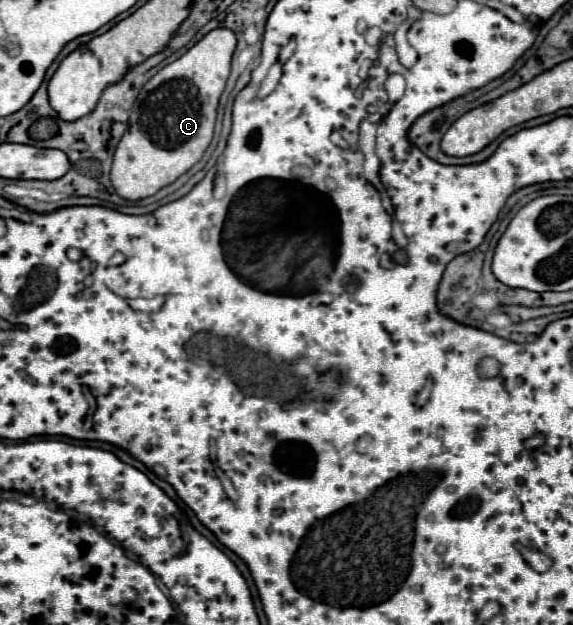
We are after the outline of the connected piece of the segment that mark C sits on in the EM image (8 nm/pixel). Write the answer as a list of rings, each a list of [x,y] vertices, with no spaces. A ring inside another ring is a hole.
[[[210,30],[210,34],[206,34],[200,42],[196,42],[184,56],[158,70],[148,80],[148,84],[144,84],[130,112],[130,126],[122,136],[122,142],[118,144],[118,150],[114,152],[114,160],[112,160],[110,180],[118,196],[126,200],[140,200],[152,196],[160,188],[180,178],[202,158],[204,150],[212,142],[216,108],[230,74],[230,60],[234,48],[236,48],[236,34],[232,30]]]

